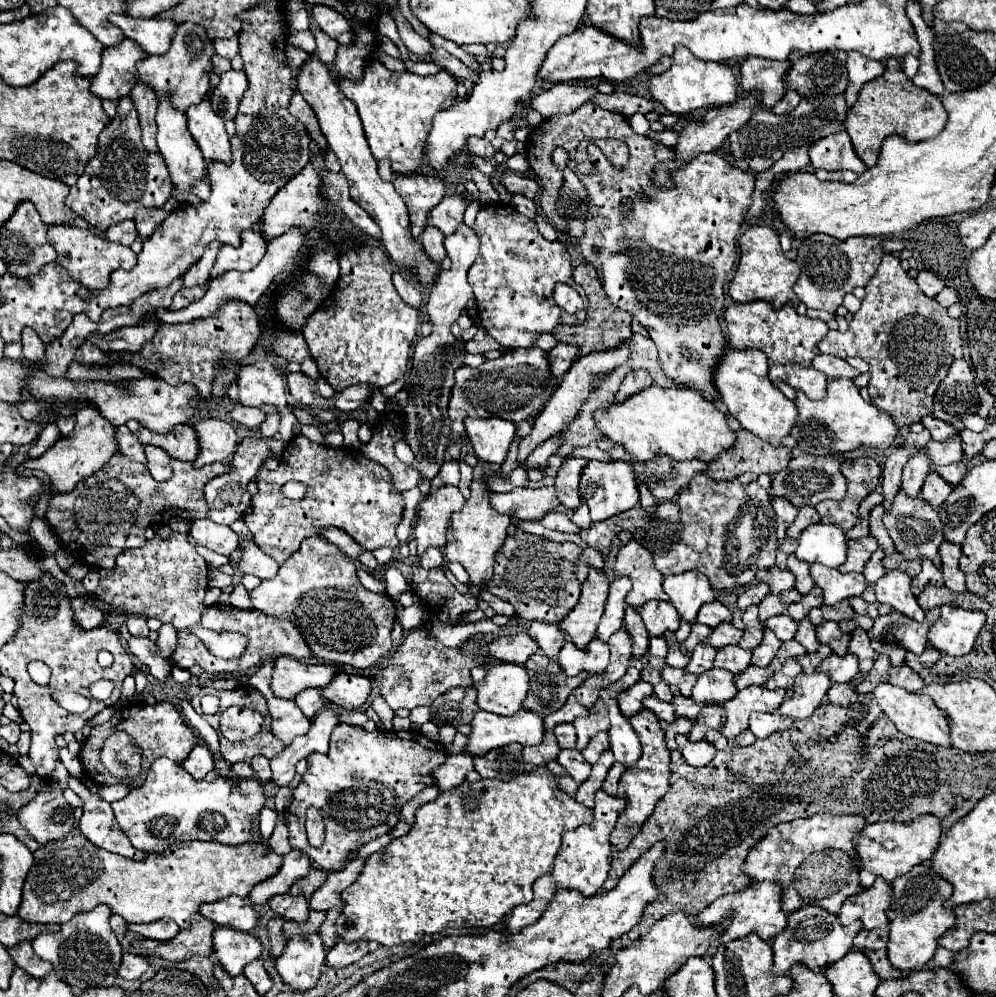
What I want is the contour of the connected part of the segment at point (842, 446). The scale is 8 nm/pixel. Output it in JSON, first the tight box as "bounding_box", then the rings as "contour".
{"bounding_box":[792,379,898,455],"contour":[[[832,379],[828,383],[828,397],[814,401],[798,393],[798,423],[792,429],[792,437],[812,455],[844,455],[858,447],[886,449],[894,443],[898,429],[886,411],[876,409],[872,403],[864,401],[858,387],[850,379]]]}

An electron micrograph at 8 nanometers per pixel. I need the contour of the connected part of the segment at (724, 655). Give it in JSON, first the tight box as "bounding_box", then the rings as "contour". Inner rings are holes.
{"bounding_box":[714,645,752,675],"contour":[[[728,645],[728,647],[722,647],[718,649],[718,655],[714,659],[714,667],[720,667],[720,669],[726,669],[734,675],[746,671],[746,667],[750,665],[750,657],[752,653],[738,647],[738,645]]]}

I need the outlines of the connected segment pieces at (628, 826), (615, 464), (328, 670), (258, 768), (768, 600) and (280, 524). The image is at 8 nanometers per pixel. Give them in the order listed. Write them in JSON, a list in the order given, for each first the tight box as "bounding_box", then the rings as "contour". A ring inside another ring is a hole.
[{"bounding_box":[610,709,670,851],"contour":[[[642,709],[634,717],[630,717],[630,725],[638,733],[638,739],[642,745],[642,757],[638,759],[636,765],[626,769],[626,773],[620,777],[620,783],[618,783],[618,797],[626,799],[626,807],[624,807],[622,815],[618,817],[618,823],[610,835],[610,845],[620,851],[626,849],[630,845],[630,841],[638,835],[638,829],[642,827],[646,817],[654,811],[654,805],[660,801],[660,797],[664,797],[664,793],[670,787],[670,783],[668,783],[668,779],[670,779],[670,751],[664,743],[664,731],[662,731],[658,719],[648,709]]]},{"bounding_box":[580,461,638,523],"contour":[[[590,461],[580,479],[580,499],[588,505],[594,523],[632,509],[638,503],[638,489],[632,465],[624,461],[608,461],[608,463]]]},{"bounding_box":[272,657,340,699],"contour":[[[278,657],[274,663],[272,691],[276,697],[294,699],[308,687],[326,687],[338,673],[340,669],[332,665],[306,665],[292,657]]]},{"bounding_box":[250,755,272,785],"contour":[[[258,755],[258,757],[254,757],[254,759],[250,761],[250,765],[254,767],[254,771],[256,771],[256,775],[258,775],[258,781],[262,781],[262,785],[266,785],[266,783],[270,781],[270,777],[272,777],[268,759],[262,757],[262,755]]]},{"bounding_box":[758,589,800,623],"contour":[[[796,589],[786,591],[786,593],[782,593],[782,595],[772,595],[772,593],[766,595],[764,601],[758,605],[758,607],[760,607],[760,621],[764,623],[768,617],[784,615],[786,609],[788,609],[788,605],[794,603],[794,601],[798,601],[798,599],[800,599],[800,595],[796,593]]]},{"bounding_box":[244,435,404,565],"contour":[[[296,435],[290,441],[290,451],[284,451],[280,457],[280,465],[276,471],[260,469],[256,475],[258,483],[258,495],[252,497],[252,515],[244,515],[244,523],[250,529],[254,543],[268,555],[272,557],[278,565],[282,565],[302,543],[302,539],[320,533],[322,527],[332,525],[342,531],[346,531],[358,545],[362,545],[368,551],[376,551],[380,547],[398,547],[396,539],[396,527],[402,517],[404,501],[400,493],[394,493],[390,489],[390,475],[382,465],[370,461],[368,457],[362,455],[358,447],[338,447],[332,449],[328,445],[314,443],[306,439],[304,435]],[[288,481],[300,481],[306,485],[306,495],[302,501],[292,501],[282,495],[282,485]]]}]

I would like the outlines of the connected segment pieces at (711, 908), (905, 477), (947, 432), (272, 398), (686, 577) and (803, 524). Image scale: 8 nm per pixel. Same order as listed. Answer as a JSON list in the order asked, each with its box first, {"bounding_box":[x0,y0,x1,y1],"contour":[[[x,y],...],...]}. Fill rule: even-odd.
[{"bounding_box":[694,881,788,947],"contour":[[[754,881],[750,883],[744,891],[738,893],[730,893],[726,897],[720,897],[718,901],[710,903],[702,913],[696,915],[694,925],[724,925],[724,933],[718,939],[718,943],[714,943],[716,947],[734,939],[742,939],[748,933],[756,933],[760,939],[770,941],[774,939],[784,927],[786,927],[786,919],[788,915],[782,913],[782,899],[780,899],[780,885],[774,885],[772,881]]]},{"bounding_box":[900,453,930,497],"contour":[[[922,453],[914,455],[908,465],[904,467],[902,473],[902,483],[900,483],[900,491],[904,491],[908,497],[918,497],[922,485],[924,485],[924,477],[930,473],[930,461],[926,461],[926,457],[922,457]]]},{"bounding_box":[922,415,958,441],"contour":[[[934,415],[924,417],[924,419],[922,419],[922,425],[932,433],[932,439],[934,439],[934,441],[946,441],[946,439],[952,437],[952,435],[958,435],[958,429],[956,429],[956,427],[940,421],[940,419],[934,417]]]},{"bounding_box":[238,361,297,443],"contour":[[[258,361],[254,365],[242,367],[238,375],[238,393],[240,405],[274,405],[282,417],[279,434],[285,443],[289,442],[289,435],[296,426],[297,419],[287,410],[287,386],[284,377],[268,361]]]},{"bounding_box":[662,571,714,623],"contour":[[[686,571],[680,575],[668,575],[662,583],[666,595],[670,597],[670,603],[676,607],[682,619],[688,623],[696,621],[698,609],[704,603],[714,601],[714,591],[710,589],[710,583],[706,581],[706,575]]]},{"bounding_box":[786,507,820,537],"contour":[[[802,507],[798,509],[798,515],[794,519],[794,523],[788,527],[786,535],[788,537],[800,537],[800,533],[812,525],[812,523],[820,523],[820,517],[818,517],[818,511],[814,507]]]}]

